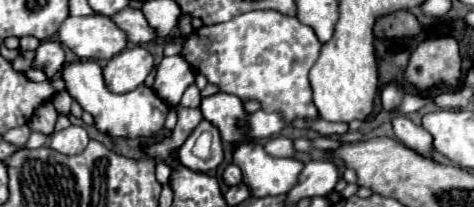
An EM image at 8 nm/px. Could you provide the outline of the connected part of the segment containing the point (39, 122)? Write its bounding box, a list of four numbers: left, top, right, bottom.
[28,101,58,135]

